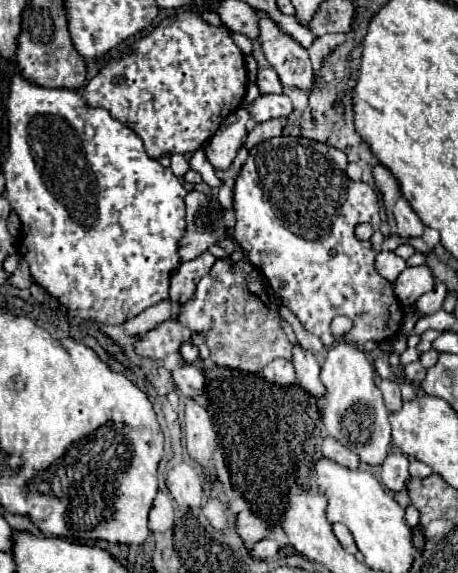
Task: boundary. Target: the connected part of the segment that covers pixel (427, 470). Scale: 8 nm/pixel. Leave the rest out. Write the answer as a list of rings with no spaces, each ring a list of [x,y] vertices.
[[[413,459],[413,461],[411,461],[409,471],[411,471],[411,477],[413,477],[413,479],[425,479],[425,477],[429,477],[429,475],[433,473],[433,471],[431,471],[431,467],[429,467],[427,463],[417,461],[417,459]]]

